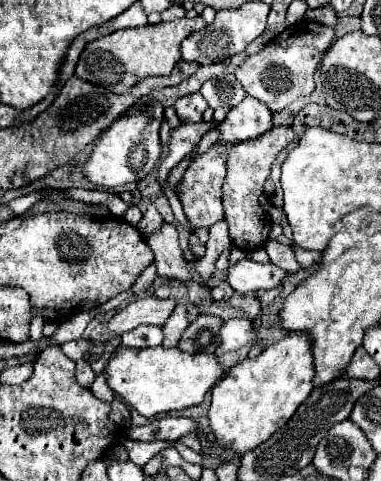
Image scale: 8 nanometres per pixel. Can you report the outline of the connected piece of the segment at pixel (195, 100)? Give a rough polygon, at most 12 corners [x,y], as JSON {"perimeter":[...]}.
{"perimeter":[[201,92],[177,98],[181,122],[201,122],[207,102]]}

